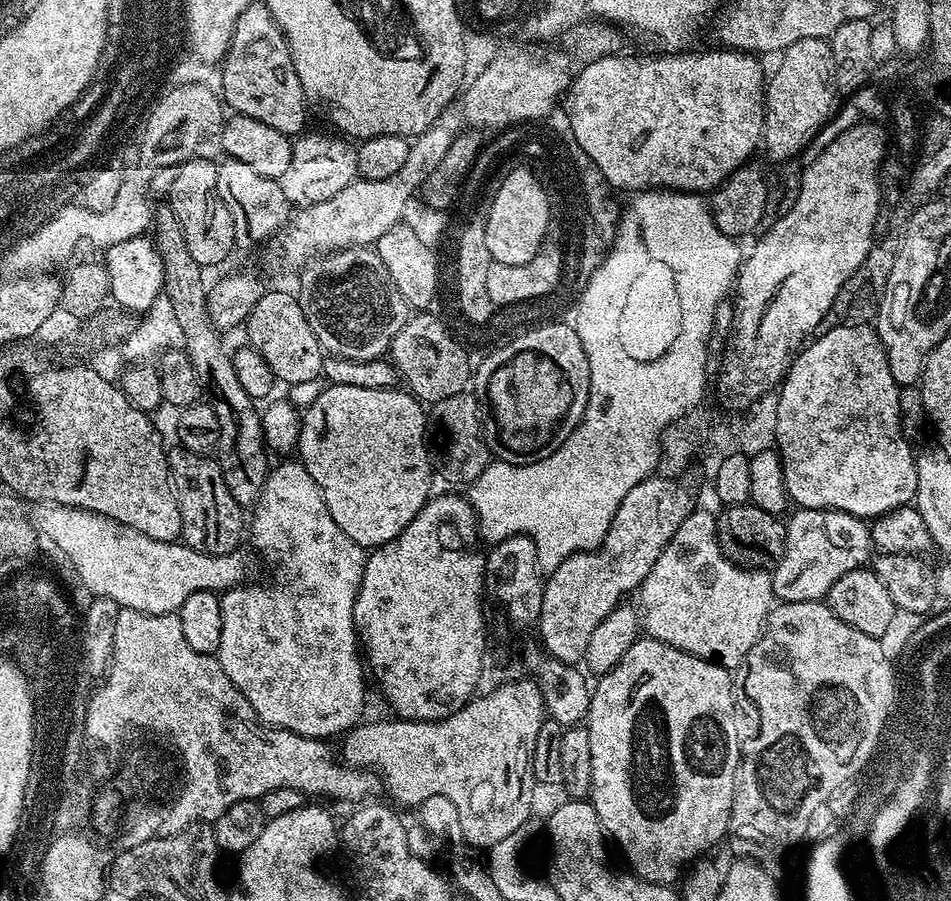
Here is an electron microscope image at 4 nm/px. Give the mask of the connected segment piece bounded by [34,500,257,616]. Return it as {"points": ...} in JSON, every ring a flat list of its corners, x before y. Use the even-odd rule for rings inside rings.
{"points":[[41,500,37,508,37,533,60,541,76,561,80,584,93,597,113,599,120,608,133,608,146,614,179,613,182,602,198,590,223,594,253,579,257,557,251,551,237,550,215,556,188,547,183,542,150,538,129,524,121,524,85,508]]}

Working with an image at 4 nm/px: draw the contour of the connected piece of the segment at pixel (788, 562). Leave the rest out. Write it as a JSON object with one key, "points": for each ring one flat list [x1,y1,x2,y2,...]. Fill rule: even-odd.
{"points":[[800,508,794,512,786,520,786,554,770,572,772,594,780,602,823,601,842,574,869,563,874,552,872,530,861,517,833,508]]}

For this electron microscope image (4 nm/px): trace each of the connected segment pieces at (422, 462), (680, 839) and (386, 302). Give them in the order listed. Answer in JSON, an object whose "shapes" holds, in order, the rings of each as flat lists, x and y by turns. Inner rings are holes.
{"shapes":[[[337,384,321,387,318,398,314,398,314,402,303,409,300,417,299,463,304,465,310,478,318,482,322,490,322,498,326,498,326,510,330,510,330,518,334,518,334,522,338,522,338,527,346,534,350,534,350,538,354,538,354,542,361,544,365,550,375,550,398,538,398,534,402,534,402,530,406,530,406,526,414,522,418,510,422,510,433,495,432,464,428,461,428,440,424,437,424,411,426,408,421,401,417,400,411,392,401,390,399,387,362,390,362,386,338,386]],[[641,638,622,654,618,666,614,666,595,681,592,688,592,701,588,707,586,727,590,734,590,770,592,771,592,791,590,803,600,819,600,825,605,833,624,851,624,856,629,860,631,871,642,880,653,882,663,881,664,876,671,874,675,868,683,869,691,865,697,858,703,857,707,848,712,848,723,836,729,835,728,823,732,813,732,799,736,793,736,774,740,771,740,747,738,734,734,730,734,714,732,713,732,693,734,680,729,669,711,664,697,656,686,654,660,640]],[[375,247,343,248,325,255,319,262,309,263,304,270,300,276,298,299,302,314,306,314,306,322,310,322,310,330,314,330,314,338,318,338,325,353,339,356,341,360,381,359,391,349,398,330,402,330,406,311,402,294,398,294,398,286,394,286,390,270,382,266,382,258,378,258]]]}

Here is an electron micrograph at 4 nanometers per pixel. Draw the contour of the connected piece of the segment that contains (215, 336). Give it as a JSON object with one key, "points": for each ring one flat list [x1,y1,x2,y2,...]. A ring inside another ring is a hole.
{"points":[[171,214,157,215,154,220,154,240,164,257,164,291,172,303,171,319,182,337,183,347,188,359,196,367,196,372,218,392,214,398,214,407,218,414,220,441,214,453,220,468,224,471,224,481,234,494,241,509,248,510,260,499,260,491,270,471,268,464,269,449,264,442,262,412,257,401,238,382,238,374,232,365,232,356,223,348,220,341,221,331,207,315,207,296,209,289,204,284,205,269,186,250,186,238,178,218],[207,336,207,340,204,337],[257,408,257,409,256,409]]}

